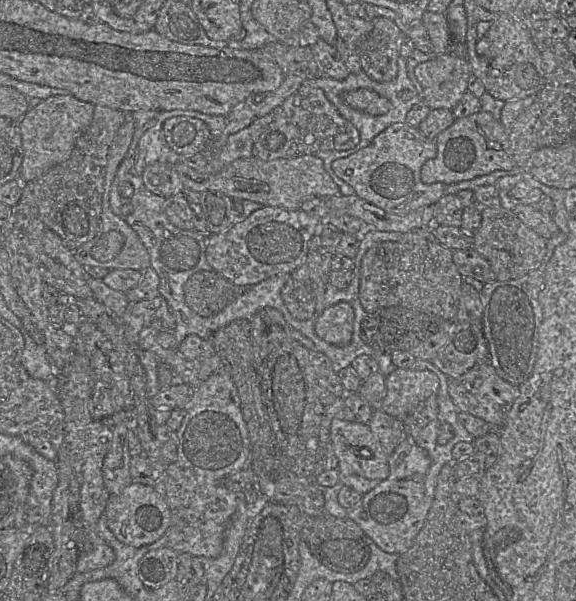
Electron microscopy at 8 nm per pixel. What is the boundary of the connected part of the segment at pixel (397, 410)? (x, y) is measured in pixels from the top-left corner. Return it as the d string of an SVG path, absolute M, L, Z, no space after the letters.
M396 368L386 376L386 396L381 410L405 423L411 413L431 396L437 396L439 378L428 371Z

